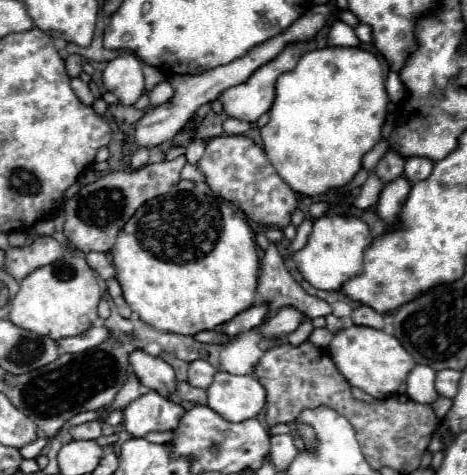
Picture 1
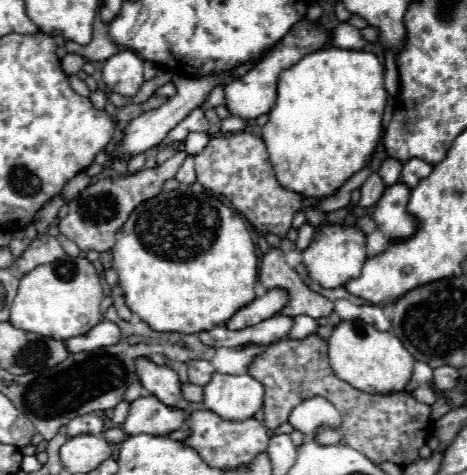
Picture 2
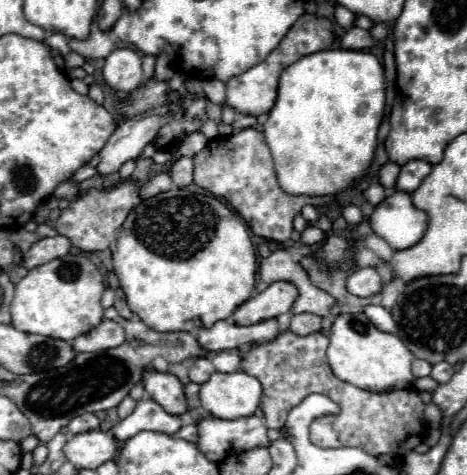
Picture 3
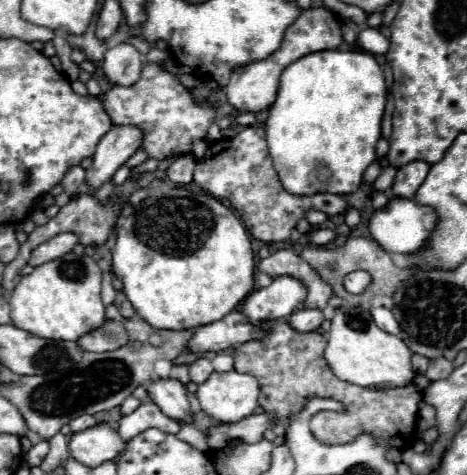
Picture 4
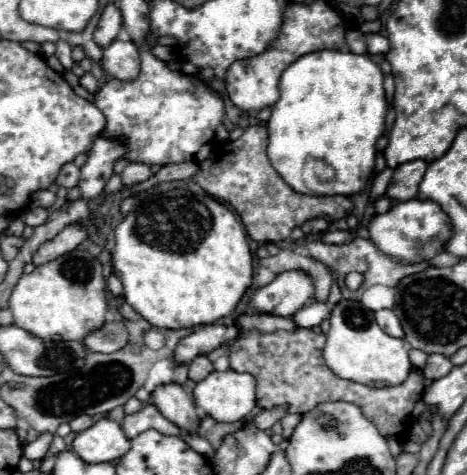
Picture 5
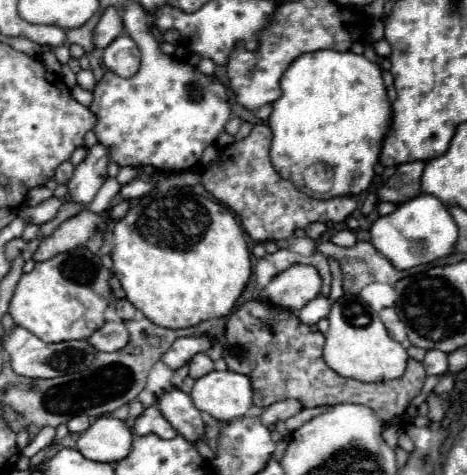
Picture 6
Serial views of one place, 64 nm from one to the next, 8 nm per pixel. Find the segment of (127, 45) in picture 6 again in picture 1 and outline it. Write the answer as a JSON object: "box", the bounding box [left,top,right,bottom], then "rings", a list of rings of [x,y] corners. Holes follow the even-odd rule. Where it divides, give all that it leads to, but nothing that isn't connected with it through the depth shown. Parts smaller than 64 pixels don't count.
{"box":[102,54,144,106],"rings":[[[122,54],[106,64],[102,80],[106,90],[118,96],[120,104],[130,106],[140,98],[144,90],[142,60],[134,54]]]}

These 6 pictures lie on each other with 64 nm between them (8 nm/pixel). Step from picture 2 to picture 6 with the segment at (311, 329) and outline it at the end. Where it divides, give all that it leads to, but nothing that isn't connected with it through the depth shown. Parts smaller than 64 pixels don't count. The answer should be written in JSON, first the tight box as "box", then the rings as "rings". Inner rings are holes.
{"box":[298,296,330,324],"rings":[[[316,296],[314,300],[310,300],[304,308],[300,308],[298,312],[298,318],[304,322],[304,324],[316,324],[318,320],[326,318],[330,312],[330,300],[326,296]]]}

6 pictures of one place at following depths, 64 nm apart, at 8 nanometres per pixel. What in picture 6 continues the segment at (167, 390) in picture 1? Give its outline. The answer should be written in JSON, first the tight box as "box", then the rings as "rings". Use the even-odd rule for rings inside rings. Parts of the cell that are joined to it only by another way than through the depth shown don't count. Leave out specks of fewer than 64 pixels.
{"box":[158,388,204,444],"rings":[[[174,388],[170,392],[164,392],[158,400],[158,408],[164,414],[164,418],[172,424],[172,428],[176,428],[176,432],[180,436],[184,436],[188,442],[196,444],[198,440],[204,440],[204,420],[200,410],[194,406],[192,398]]]}

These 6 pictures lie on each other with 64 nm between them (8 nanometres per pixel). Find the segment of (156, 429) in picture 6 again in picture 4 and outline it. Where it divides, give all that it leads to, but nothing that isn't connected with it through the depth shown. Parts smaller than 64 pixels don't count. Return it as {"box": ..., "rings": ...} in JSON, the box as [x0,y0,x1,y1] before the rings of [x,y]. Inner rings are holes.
{"box":[118,402,180,442],"rings":[[[154,402],[140,404],[140,408],[136,412],[122,416],[122,420],[118,422],[118,432],[126,442],[148,428],[158,428],[158,430],[168,432],[168,434],[178,434],[180,424],[176,420],[164,416]]]}

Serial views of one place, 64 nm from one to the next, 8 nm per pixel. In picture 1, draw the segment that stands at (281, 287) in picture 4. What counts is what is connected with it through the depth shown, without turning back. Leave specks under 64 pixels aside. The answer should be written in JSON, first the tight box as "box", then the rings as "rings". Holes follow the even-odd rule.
{"box":[220,302,270,338],"rings":[[[266,302],[254,304],[254,306],[246,308],[244,312],[236,314],[236,318],[232,318],[230,322],[226,322],[226,324],[220,328],[220,332],[226,334],[226,336],[230,336],[230,338],[236,338],[236,336],[240,336],[240,334],[244,334],[244,332],[256,328],[258,324],[262,324],[264,318],[268,316],[268,310],[270,310],[270,306],[268,306]]]}

